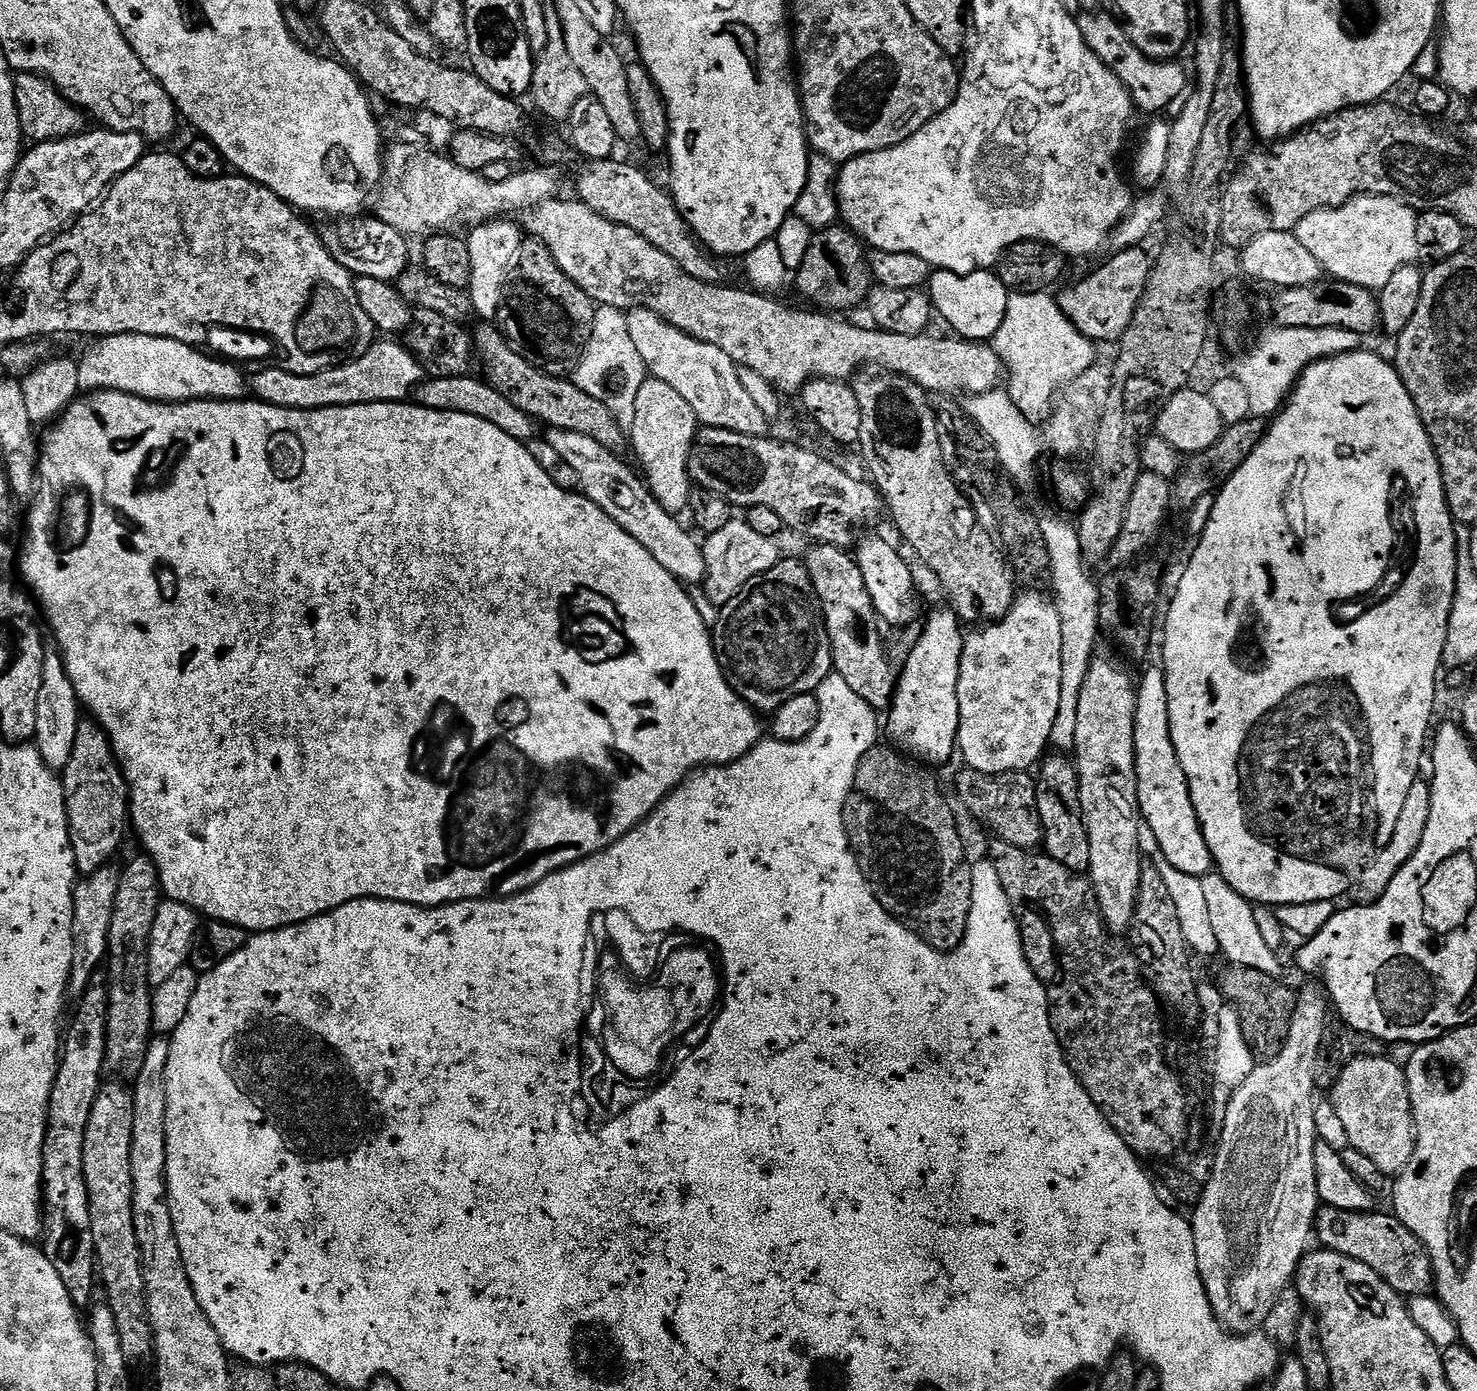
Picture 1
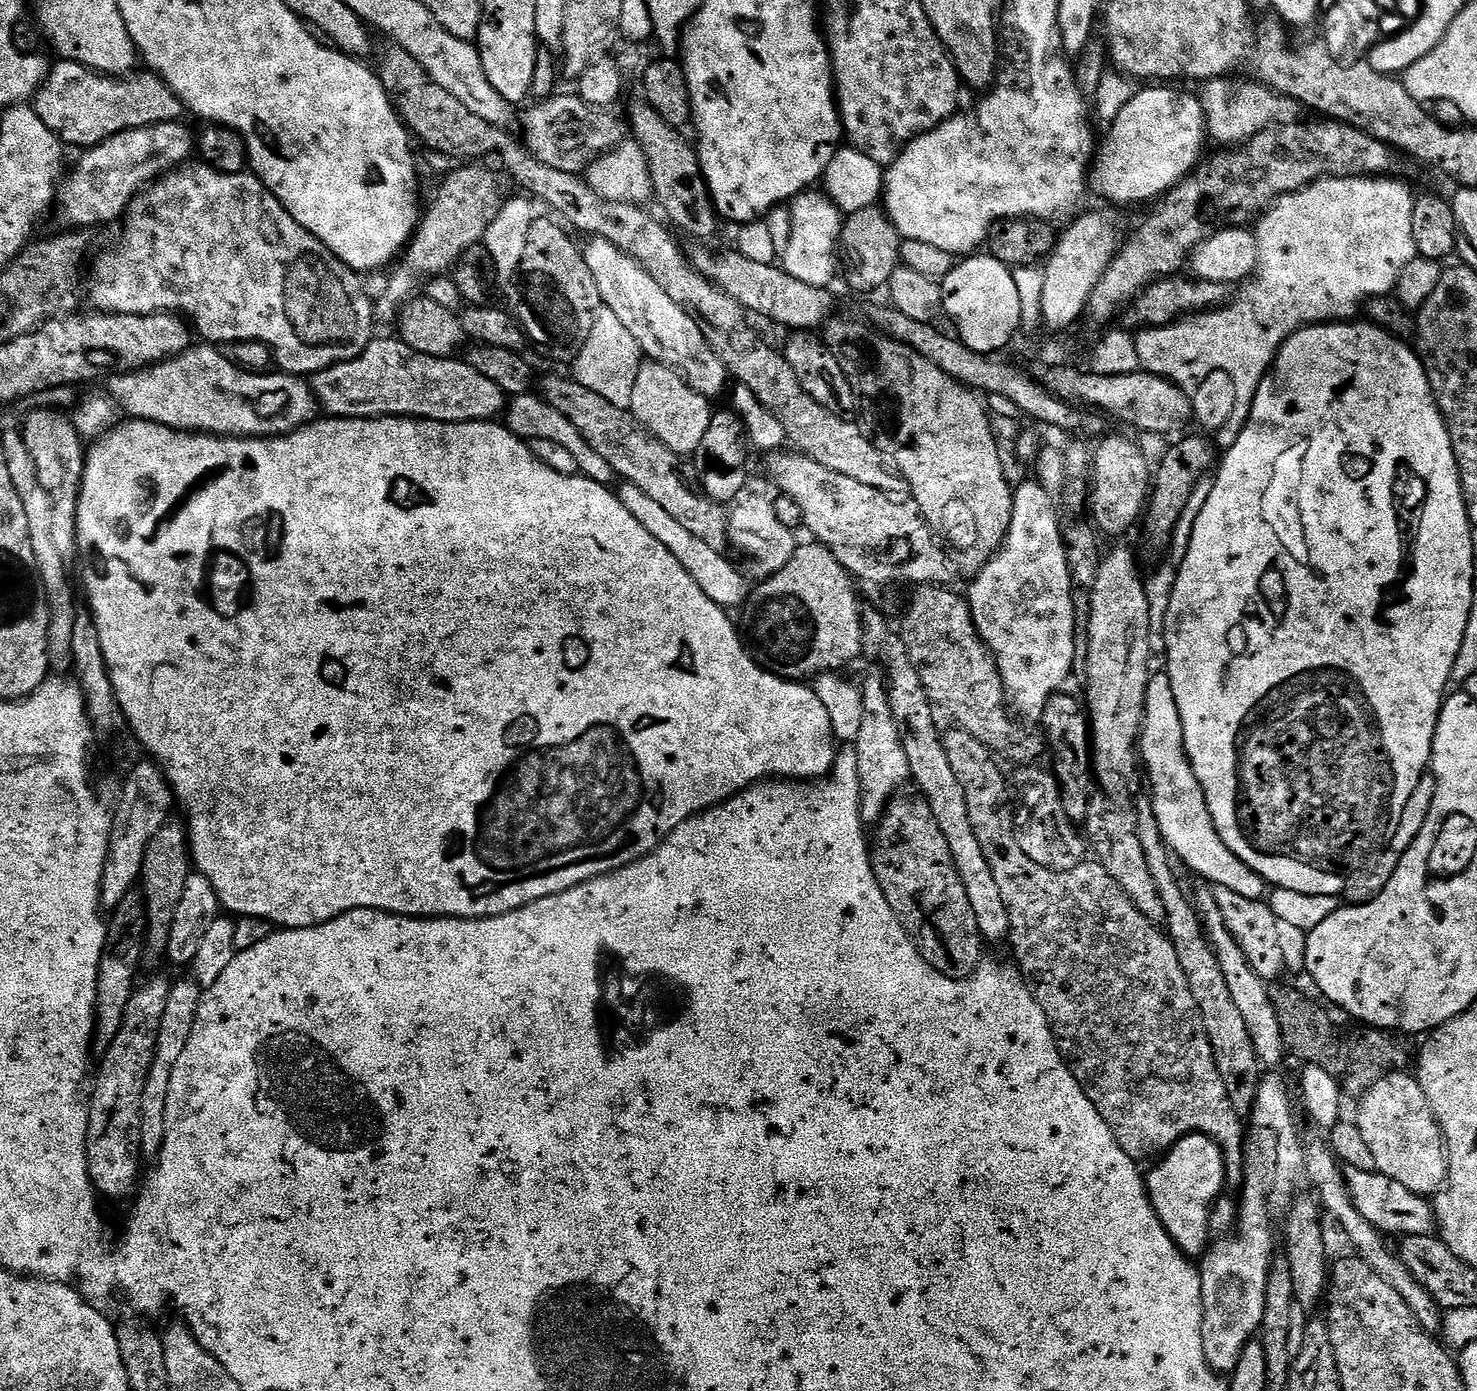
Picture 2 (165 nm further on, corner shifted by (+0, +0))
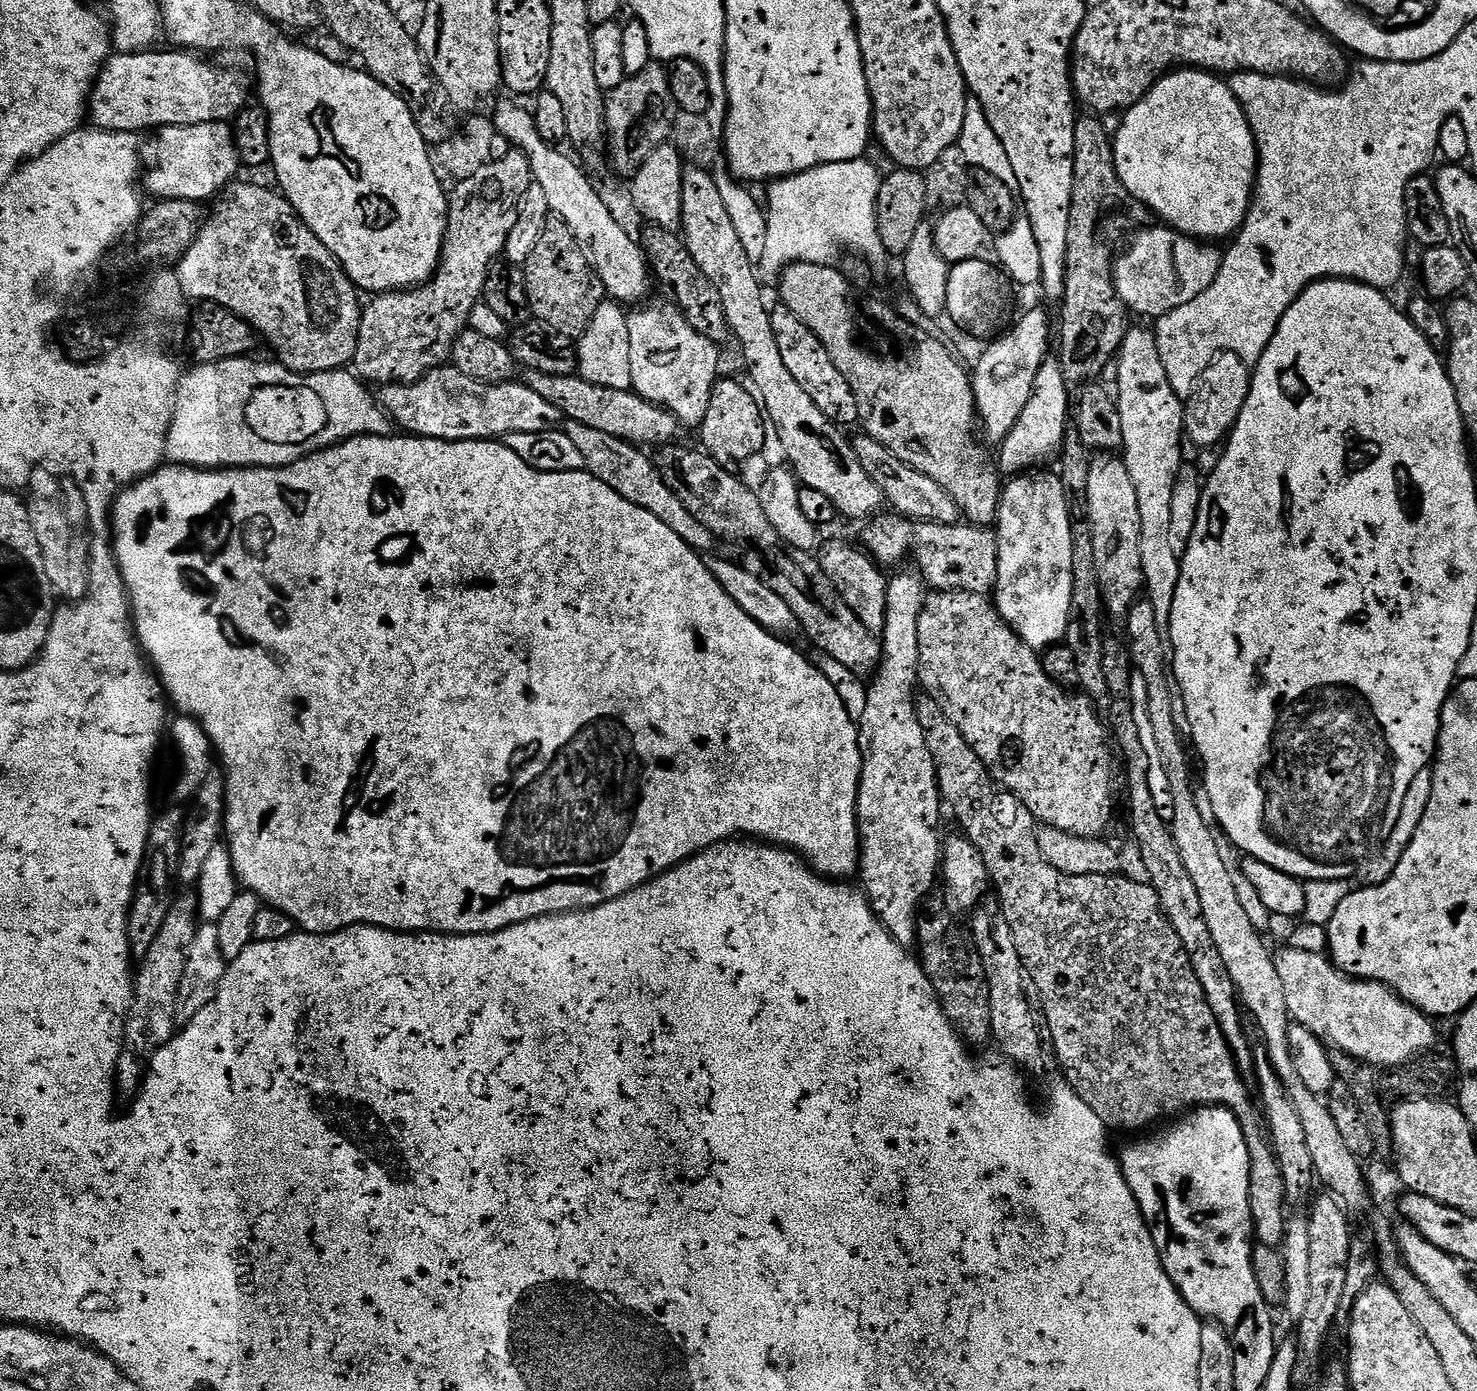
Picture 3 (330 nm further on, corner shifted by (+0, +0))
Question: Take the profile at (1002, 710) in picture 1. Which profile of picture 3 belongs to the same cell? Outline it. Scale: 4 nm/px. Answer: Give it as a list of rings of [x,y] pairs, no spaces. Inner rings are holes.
[[[1037,470],[1031,474],[1013,476],[1003,485],[1000,511],[994,525],[998,542],[998,578],[994,603],[998,614],[1022,638],[1026,646],[1047,650],[1067,637],[1070,622],[1070,598],[1074,578],[1074,542],[1072,516],[1068,513],[1068,494],[1059,475],[1052,470]]]

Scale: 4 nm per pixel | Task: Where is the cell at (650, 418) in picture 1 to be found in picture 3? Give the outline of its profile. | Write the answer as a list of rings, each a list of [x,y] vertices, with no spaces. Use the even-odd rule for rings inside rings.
[[[675,303],[652,304],[649,308],[637,307],[629,315],[628,329],[630,330],[630,378],[631,391],[637,392],[651,404],[665,408],[674,414],[685,429],[699,429],[700,423],[706,418],[706,410],[710,410],[712,388],[716,385],[720,372],[720,352],[717,341],[706,338],[688,324],[683,312]]]

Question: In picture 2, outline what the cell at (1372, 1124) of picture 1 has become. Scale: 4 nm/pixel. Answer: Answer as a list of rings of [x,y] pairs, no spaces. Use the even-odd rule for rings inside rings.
[[[1408,1072],[1390,1074],[1374,1082],[1367,1094],[1360,1097],[1355,1108],[1354,1123],[1362,1132],[1363,1141],[1367,1143],[1371,1156],[1377,1163],[1376,1171],[1386,1178],[1394,1178],[1394,1182],[1406,1186],[1406,1190],[1414,1190],[1414,1194],[1435,1197],[1448,1179],[1448,1150],[1440,1124],[1436,1121],[1434,1110],[1430,1110],[1430,1102],[1426,1102],[1426,1094],[1419,1079]]]

